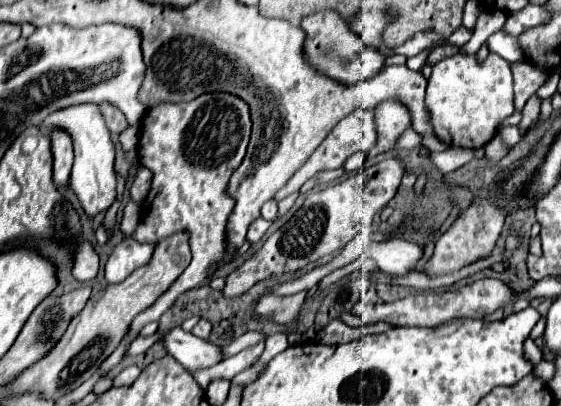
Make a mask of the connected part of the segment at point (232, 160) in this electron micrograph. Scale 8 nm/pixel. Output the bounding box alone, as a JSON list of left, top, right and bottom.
[98,93,250,375]

